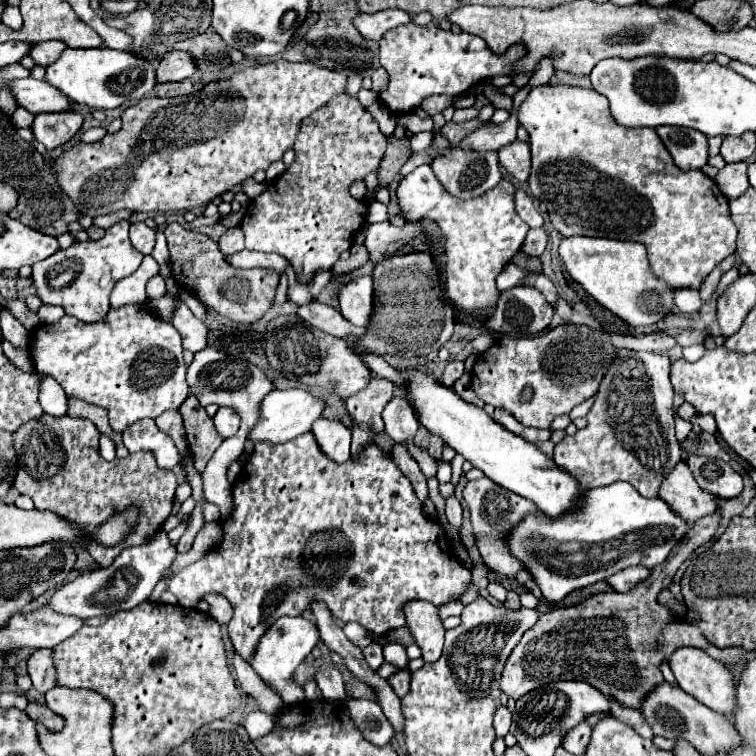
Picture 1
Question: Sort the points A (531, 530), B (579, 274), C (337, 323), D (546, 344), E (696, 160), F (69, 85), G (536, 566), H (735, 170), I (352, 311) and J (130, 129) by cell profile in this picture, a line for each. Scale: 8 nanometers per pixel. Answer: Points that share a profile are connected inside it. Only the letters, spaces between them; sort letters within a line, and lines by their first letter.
A G
B
C
D
E
F
H
I
J

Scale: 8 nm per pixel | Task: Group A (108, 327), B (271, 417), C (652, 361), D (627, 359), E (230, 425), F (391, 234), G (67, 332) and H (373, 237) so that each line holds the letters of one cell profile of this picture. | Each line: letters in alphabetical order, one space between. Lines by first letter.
A G
B
C D
E
F H

